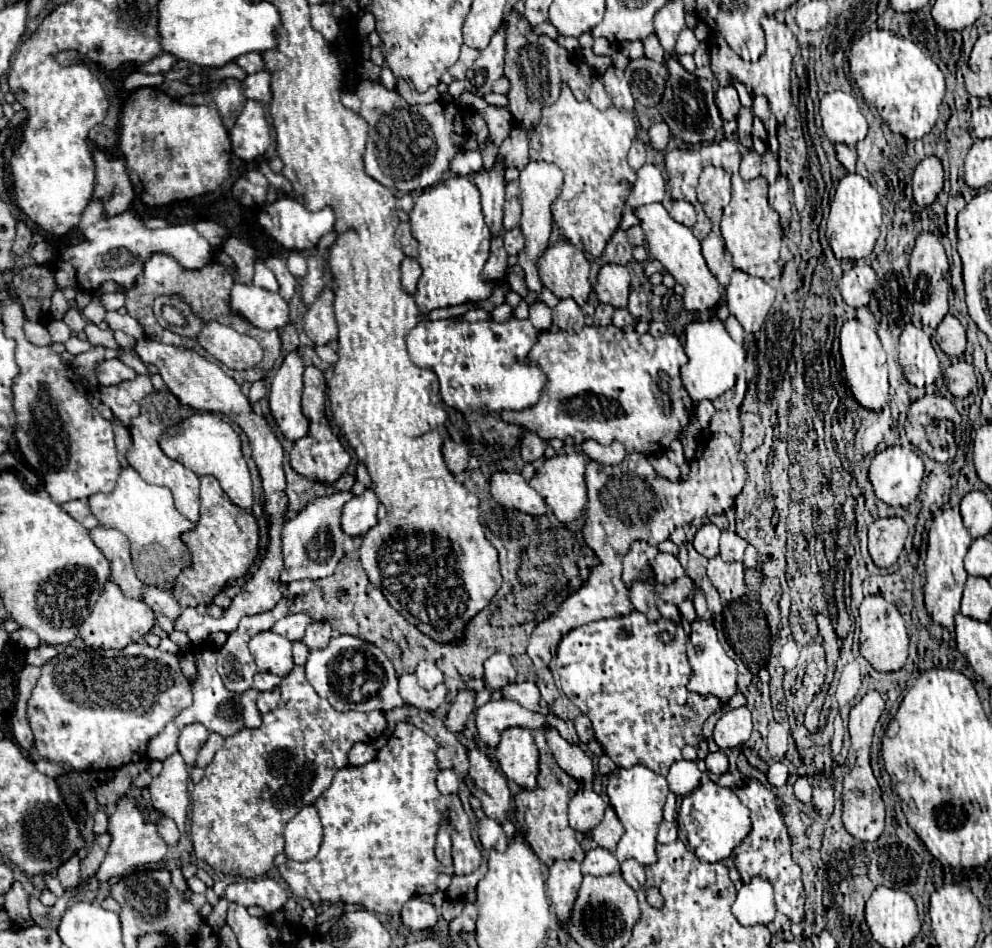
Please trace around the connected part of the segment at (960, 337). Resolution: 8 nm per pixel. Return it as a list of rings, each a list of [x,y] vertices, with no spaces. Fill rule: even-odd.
[[[946,315],[942,319],[942,323],[938,325],[936,331],[936,341],[938,347],[950,355],[950,357],[958,357],[964,353],[966,349],[966,329],[960,325],[960,321],[952,315]]]

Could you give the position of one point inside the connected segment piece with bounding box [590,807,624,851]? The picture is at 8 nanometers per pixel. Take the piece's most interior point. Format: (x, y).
(607, 834)

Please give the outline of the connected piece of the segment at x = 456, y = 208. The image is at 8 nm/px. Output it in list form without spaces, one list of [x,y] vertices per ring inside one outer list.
[[[454,175],[424,189],[410,211],[410,225],[420,251],[418,263],[422,267],[422,277],[414,299],[422,313],[490,297],[494,283],[482,279],[482,269],[490,255],[492,233],[484,223],[480,191],[468,177]]]

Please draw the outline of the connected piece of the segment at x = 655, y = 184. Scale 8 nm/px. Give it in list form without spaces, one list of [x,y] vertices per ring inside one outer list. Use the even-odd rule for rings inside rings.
[[[644,163],[638,169],[638,181],[634,183],[632,193],[630,193],[628,201],[626,201],[620,227],[622,229],[628,229],[632,225],[638,225],[636,215],[628,215],[628,213],[632,213],[632,209],[636,209],[640,205],[662,201],[664,199],[664,193],[666,193],[666,185],[664,185],[662,171],[656,165],[652,165],[652,163]]]

